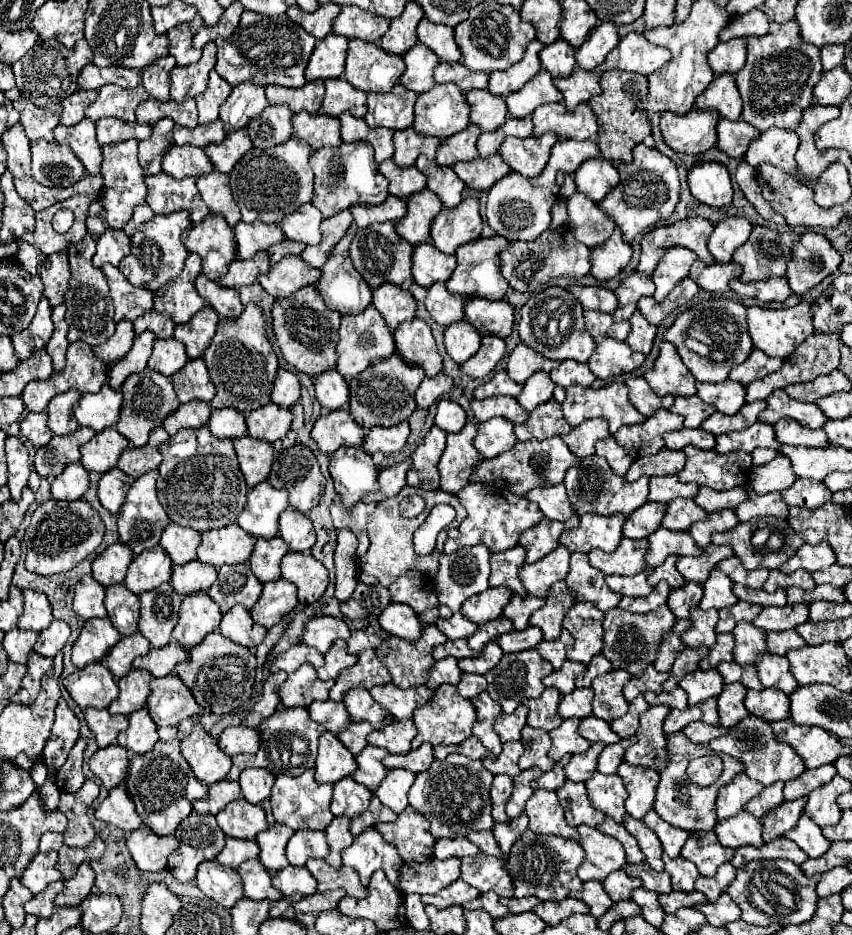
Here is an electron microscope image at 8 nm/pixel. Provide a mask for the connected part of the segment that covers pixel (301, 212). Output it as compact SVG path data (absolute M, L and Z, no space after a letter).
M303 203L291 215L285 215L281 221L281 229L287 239L301 241L305 245L317 245L321 241L321 225L323 217L313 203Z

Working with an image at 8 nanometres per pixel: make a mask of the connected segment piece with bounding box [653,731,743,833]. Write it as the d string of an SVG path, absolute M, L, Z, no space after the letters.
M681 731L667 737L667 751L669 751L669 765L661 773L661 781L657 785L657 795L655 795L655 807L653 809L673 827L685 829L689 833L693 833L693 831L711 831L715 827L715 823L717 823L717 819L713 819L713 807L715 807L719 787L727 785L731 779L735 779L735 775L743 773L741 761L731 757L731 755L719 753L719 757L725 763L725 769L723 769L721 777L709 787L697 787L697 785L689 783L689 779L685 775L685 769L687 769L690 760L715 753L708 748L707 744L691 743Z

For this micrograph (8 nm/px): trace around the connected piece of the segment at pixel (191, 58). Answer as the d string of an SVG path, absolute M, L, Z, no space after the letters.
M187 23L169 29L167 37L169 37L169 53L177 59L177 65L191 65L191 63L199 61L201 51L193 49L193 45L191 45L193 33Z

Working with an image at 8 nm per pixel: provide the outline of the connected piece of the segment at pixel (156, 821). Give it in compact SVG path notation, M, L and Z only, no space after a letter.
M179 739L157 741L151 751L133 755L125 783L139 817L157 835L173 835L175 827L193 811L193 801L207 797L207 785L193 775L179 751Z

